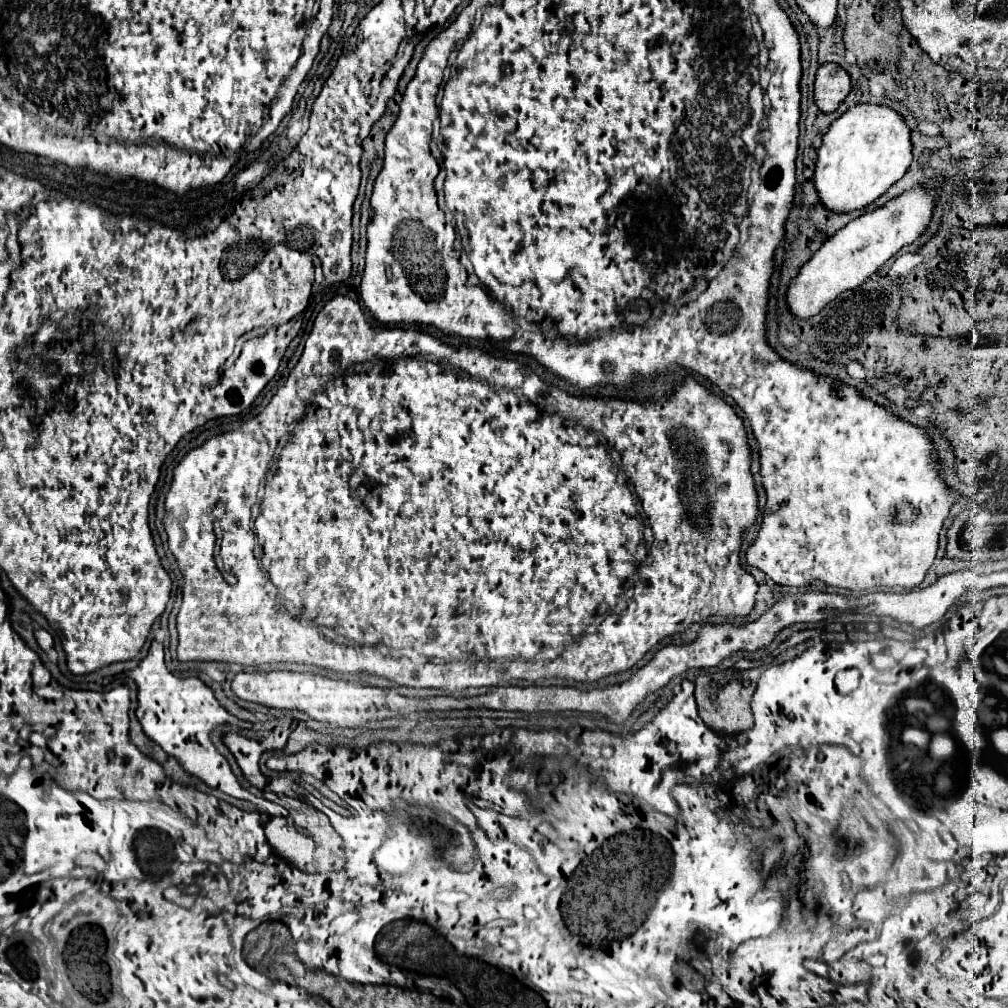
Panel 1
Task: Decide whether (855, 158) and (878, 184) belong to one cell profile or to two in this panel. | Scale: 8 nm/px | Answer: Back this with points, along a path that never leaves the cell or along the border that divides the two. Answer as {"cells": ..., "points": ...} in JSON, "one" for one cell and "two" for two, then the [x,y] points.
{"cells":"one","points":[[879,183]]}

